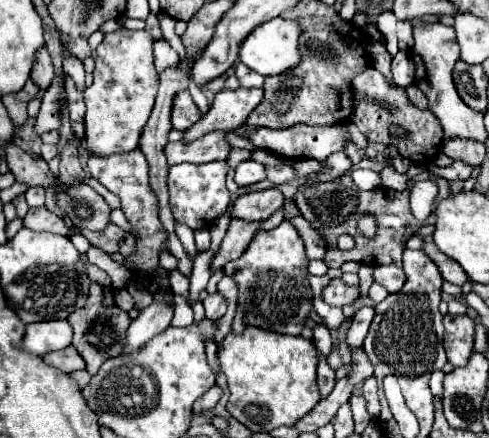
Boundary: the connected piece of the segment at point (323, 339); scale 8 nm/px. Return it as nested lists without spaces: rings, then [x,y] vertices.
[[[321,322],[315,324],[315,328],[313,328],[313,342],[315,342],[317,350],[323,352],[323,356],[327,356],[331,352],[331,344],[333,342],[331,342],[331,334],[329,334],[325,324],[321,324]]]

